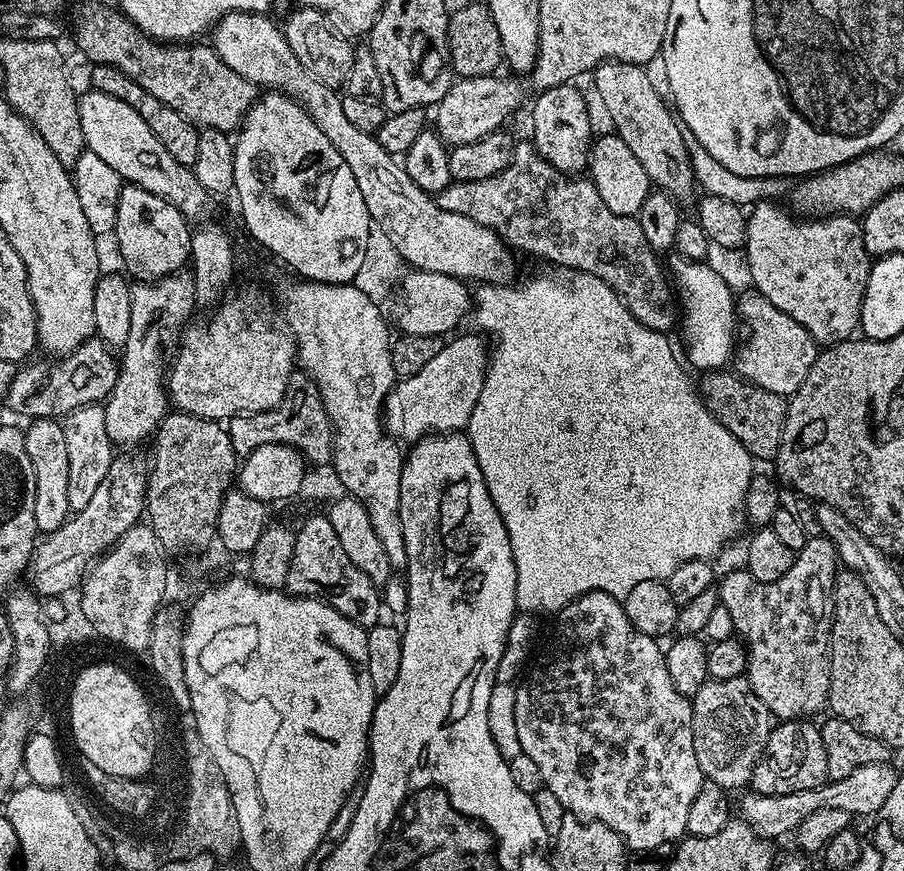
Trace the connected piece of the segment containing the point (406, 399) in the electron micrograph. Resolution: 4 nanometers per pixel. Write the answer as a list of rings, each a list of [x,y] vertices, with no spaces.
[[[457,335],[452,338],[457,340],[449,339],[440,347],[438,354],[418,370],[418,374],[397,379],[384,399],[382,413],[389,436],[400,442],[415,442],[429,434],[467,429],[474,402],[478,402],[478,394],[482,394],[482,382],[490,359],[489,345],[484,345],[485,337],[475,335]]]

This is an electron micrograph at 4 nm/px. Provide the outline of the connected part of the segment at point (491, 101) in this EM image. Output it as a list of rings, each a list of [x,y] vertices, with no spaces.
[[[511,75],[466,76],[453,79],[446,94],[434,105],[436,125],[434,131],[445,145],[455,146],[478,142],[486,134],[505,127],[504,119],[520,104],[520,84]]]

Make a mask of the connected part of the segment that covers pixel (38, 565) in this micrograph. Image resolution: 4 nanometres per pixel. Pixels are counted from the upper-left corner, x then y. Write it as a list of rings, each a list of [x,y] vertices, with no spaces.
[[[130,454],[115,455],[107,471],[106,477],[97,492],[90,498],[90,502],[79,509],[58,530],[47,533],[44,539],[37,543],[32,560],[28,567],[29,577],[32,576],[31,589],[42,598],[63,597],[64,593],[75,591],[83,583],[83,575],[105,552],[116,544],[118,538],[141,521],[146,510],[149,465],[136,456]]]

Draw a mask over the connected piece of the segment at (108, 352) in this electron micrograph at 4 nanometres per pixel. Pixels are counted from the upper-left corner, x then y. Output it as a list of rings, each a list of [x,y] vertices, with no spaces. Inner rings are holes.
[[[99,338],[79,344],[67,356],[44,359],[48,360],[40,360],[37,364],[25,363],[17,371],[16,377],[10,382],[6,401],[6,407],[10,411],[37,420],[63,418],[76,408],[107,401],[108,395],[114,390],[118,356]]]

